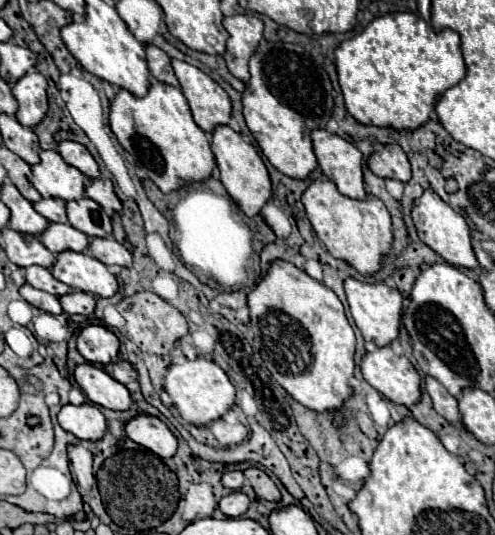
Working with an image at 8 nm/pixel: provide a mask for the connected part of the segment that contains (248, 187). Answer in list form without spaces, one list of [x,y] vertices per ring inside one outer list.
[[[217,125],[213,129],[213,139],[211,139],[211,151],[215,155],[215,163],[221,173],[221,183],[231,195],[231,199],[239,205],[239,209],[253,217],[261,211],[261,207],[271,199],[271,179],[265,169],[263,159],[255,151],[251,143],[245,143],[239,133],[235,133],[229,125]]]

